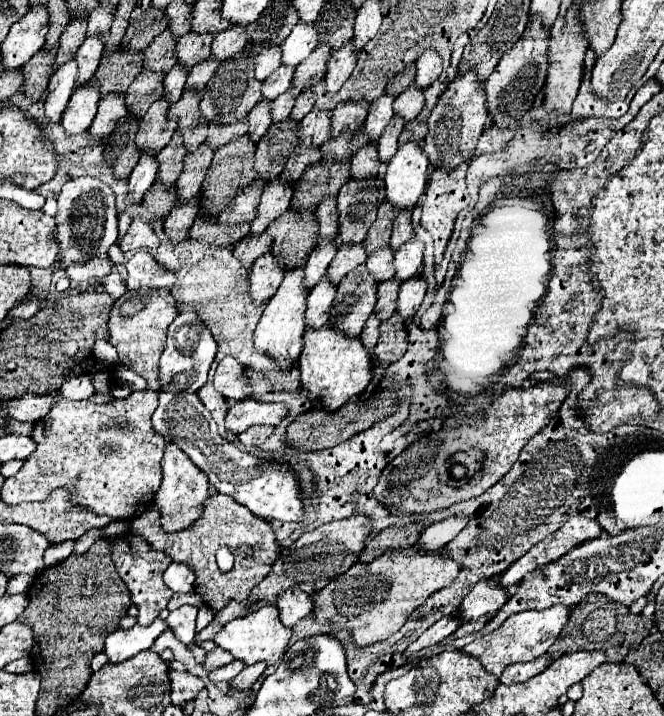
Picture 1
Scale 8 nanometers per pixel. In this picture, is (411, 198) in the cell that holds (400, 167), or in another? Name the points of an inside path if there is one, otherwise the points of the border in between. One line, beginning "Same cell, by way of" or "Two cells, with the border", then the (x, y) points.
Same cell, by way of (407, 183)

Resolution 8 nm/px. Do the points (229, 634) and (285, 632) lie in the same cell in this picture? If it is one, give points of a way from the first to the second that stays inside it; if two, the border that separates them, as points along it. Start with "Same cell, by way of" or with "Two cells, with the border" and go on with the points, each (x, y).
Same cell, by way of (257, 641)

